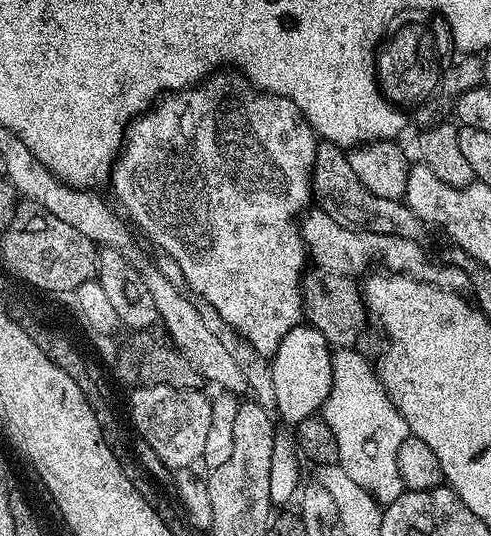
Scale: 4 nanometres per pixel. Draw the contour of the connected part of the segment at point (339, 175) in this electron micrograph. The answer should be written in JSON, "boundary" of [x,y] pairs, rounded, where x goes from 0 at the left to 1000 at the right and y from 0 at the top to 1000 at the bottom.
{"boundary":[[[672,263],[648,269],[635,332],[637,368],[656,399],[682,409],[692,420],[705,420],[709,427],[725,427],[731,435],[829,442],[847,437],[849,425],[859,425],[862,414],[823,373],[772,371],[772,364],[756,364],[756,356],[747,356],[747,349],[731,341],[723,319],[715,319],[715,304],[697,272]]]}

